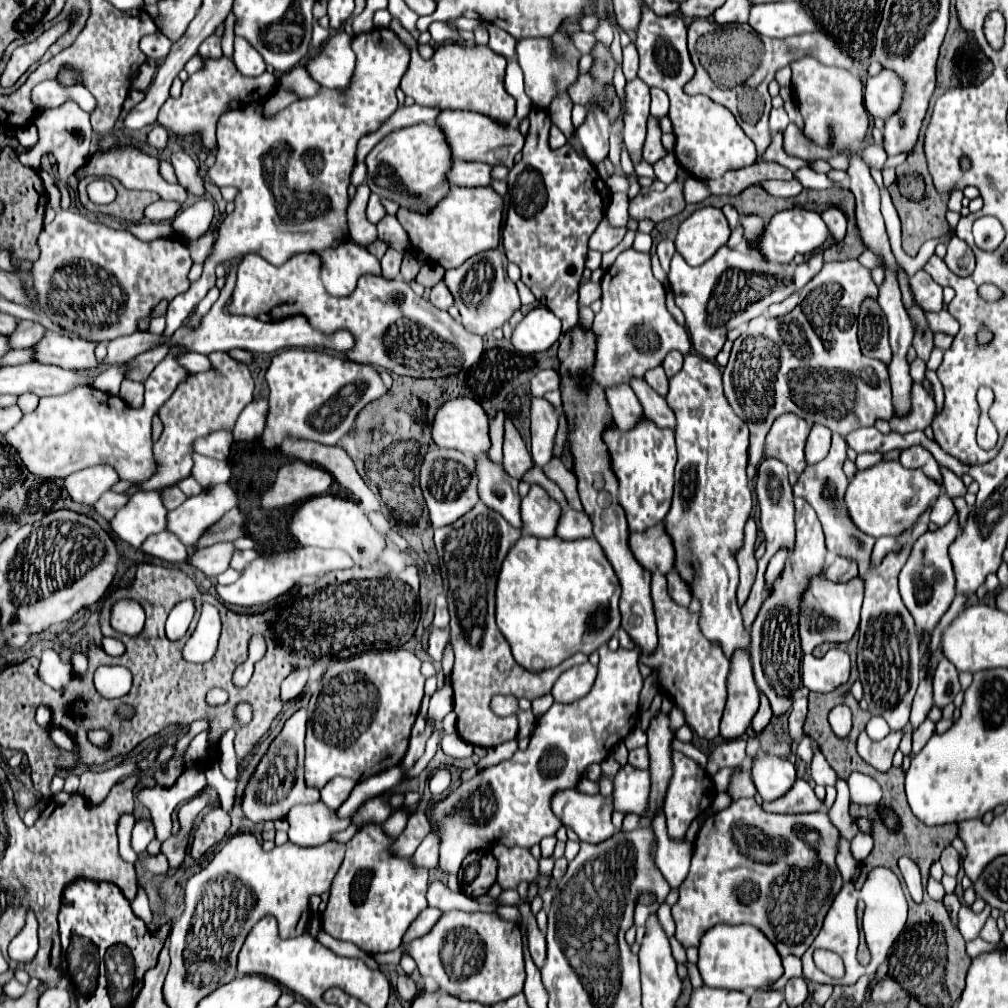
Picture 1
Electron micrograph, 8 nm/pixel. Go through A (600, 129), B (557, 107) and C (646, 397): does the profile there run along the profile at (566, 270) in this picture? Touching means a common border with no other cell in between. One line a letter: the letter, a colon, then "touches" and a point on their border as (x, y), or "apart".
A: touches (586, 156)
B: touches (549, 117)
C: apart

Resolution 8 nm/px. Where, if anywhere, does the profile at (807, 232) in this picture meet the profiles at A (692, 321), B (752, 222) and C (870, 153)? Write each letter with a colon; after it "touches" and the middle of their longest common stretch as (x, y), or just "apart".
A: touches (774, 261)
B: touches (761, 231)
C: apart

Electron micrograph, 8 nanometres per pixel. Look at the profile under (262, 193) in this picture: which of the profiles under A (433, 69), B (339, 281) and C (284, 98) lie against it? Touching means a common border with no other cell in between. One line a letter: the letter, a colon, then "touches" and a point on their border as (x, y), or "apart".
A: touches (409, 49)
B: touches (331, 247)
C: touches (278, 111)

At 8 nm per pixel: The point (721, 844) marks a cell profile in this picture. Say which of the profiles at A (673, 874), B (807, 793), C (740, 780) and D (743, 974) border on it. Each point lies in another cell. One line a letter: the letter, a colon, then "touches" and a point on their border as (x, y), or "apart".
A: touches (689, 867)
B: touches (789, 813)
C: touches (742, 797)
D: touches (743, 923)

